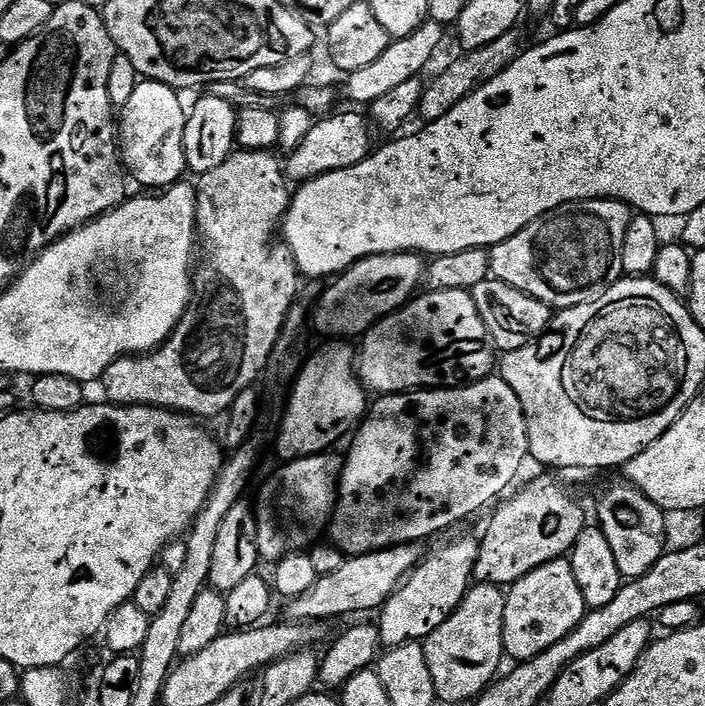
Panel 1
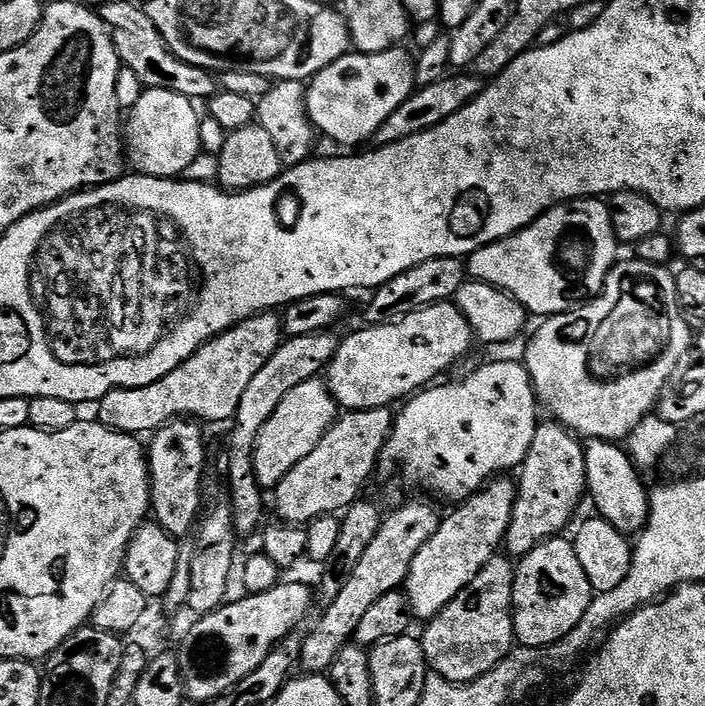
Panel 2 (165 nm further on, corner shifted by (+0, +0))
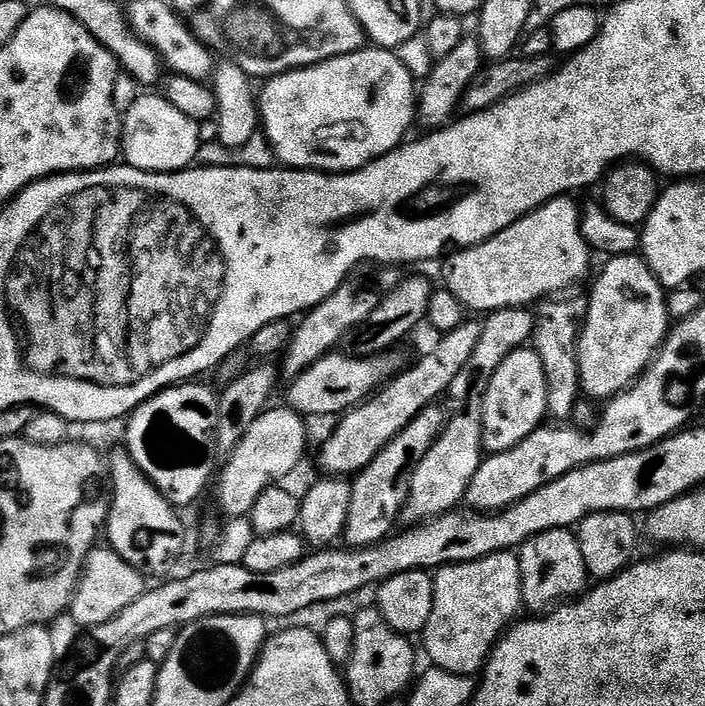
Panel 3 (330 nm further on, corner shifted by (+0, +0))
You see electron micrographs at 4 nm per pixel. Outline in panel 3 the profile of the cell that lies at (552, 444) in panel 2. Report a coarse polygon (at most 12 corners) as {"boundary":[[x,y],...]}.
{"boundary":[[588,300],[535,309],[530,347],[546,370],[548,416],[581,399],[578,346]]}

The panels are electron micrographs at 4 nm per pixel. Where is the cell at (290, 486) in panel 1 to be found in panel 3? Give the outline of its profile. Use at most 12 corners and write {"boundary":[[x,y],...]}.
{"boundary":[[465,319],[416,365],[339,417],[320,448],[352,478],[447,393],[478,347]]}

